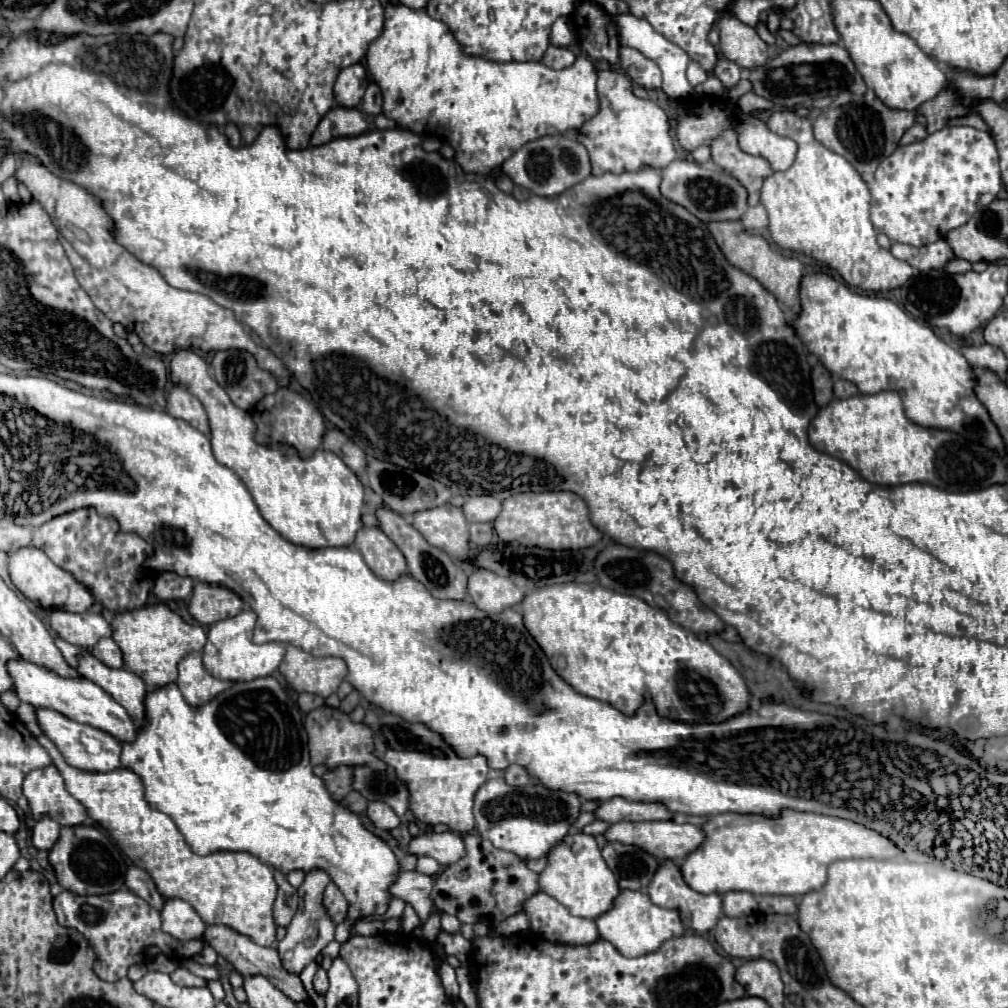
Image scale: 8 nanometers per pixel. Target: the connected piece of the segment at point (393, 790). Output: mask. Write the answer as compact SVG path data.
M358 765L352 771L352 789L358 791L366 801L384 801L398 815L408 811L408 789L396 777L394 769L372 771L366 765Z

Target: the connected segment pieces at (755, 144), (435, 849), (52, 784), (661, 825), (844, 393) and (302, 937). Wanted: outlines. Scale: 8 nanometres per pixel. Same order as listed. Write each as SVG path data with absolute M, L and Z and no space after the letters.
M740 115L738 125L740 149L748 155L764 157L774 171L786 171L796 157L796 143L790 137L776 135L768 129L764 121L752 115Z
M430 831L424 835L416 835L408 843L406 853L416 855L416 857L428 855L428 857L434 857L440 865L450 865L450 863L458 861L466 853L466 849L464 849L460 835L456 835L452 831L446 831L446 833Z
M54 765L30 771L24 779L24 795L30 803L30 815L34 821L48 815L64 827L76 827L88 817L84 805L66 791Z
M622 821L622 823L614 823L604 831L604 837L608 843L624 843L624 845L634 845L644 849L646 853L654 855L656 859L670 859L674 863L682 863L684 857L694 851L696 847L702 845L702 831L696 825L678 825L674 821L642 821L642 823L630 823L630 821Z
M834 379L834 397L836 399L848 399L850 395L856 395L858 389L854 387L854 383L844 381L844 379Z
M312 869L312 871L306 873L304 883L298 887L298 895L300 895L298 911L296 911L292 923L286 929L286 937L278 943L278 953L280 953L280 959L282 959L284 967L286 967L286 971L294 971L298 975L334 939L334 921L326 913L326 907L322 903L322 893L324 893L324 889L326 889L326 885L330 881L332 879L330 879L330 875L326 871Z

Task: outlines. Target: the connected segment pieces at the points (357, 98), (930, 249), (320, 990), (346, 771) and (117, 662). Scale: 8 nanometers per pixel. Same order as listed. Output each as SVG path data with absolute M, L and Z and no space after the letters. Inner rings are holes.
M362 63L344 67L334 83L334 97L342 107L358 107L368 85L368 75Z
M940 239L932 245L926 245L926 247L912 247L912 245L904 245L904 243L894 243L890 251L896 259L910 263L918 271L942 269L948 261L956 259L954 251L950 249L950 245L944 239Z
M318 969L318 973L314 975L314 989L318 995L324 995L328 991L328 977L326 977L326 971L324 969Z
M338 767L338 769L332 769L332 771L326 771L322 781L328 789L328 793L332 795L334 801L342 801L348 791L350 791L350 771L352 767Z
M104 637L100 639L92 649L90 653L100 659L102 663L106 663L108 667L114 667L114 669L120 669L122 667L122 651L118 649L118 645L110 639L110 637Z

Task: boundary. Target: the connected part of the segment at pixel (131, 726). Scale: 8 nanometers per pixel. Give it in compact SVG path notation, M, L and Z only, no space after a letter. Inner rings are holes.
M24 657L8 661L6 671L14 681L14 693L18 695L18 699L22 703L54 709L78 723L98 727L98 729L114 735L120 741L132 741L138 733L138 723L126 715L126 709L120 707L118 703L114 703L114 699L110 699L110 695L106 695L106 691L102 691L96 683L92 683L84 677L60 677L42 665L26 661ZM94 699L98 699L96 705L94 705Z

